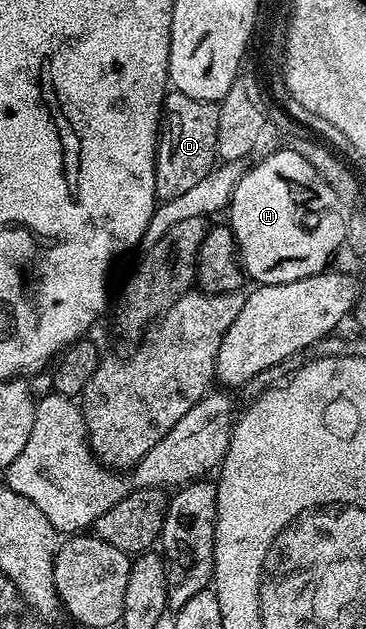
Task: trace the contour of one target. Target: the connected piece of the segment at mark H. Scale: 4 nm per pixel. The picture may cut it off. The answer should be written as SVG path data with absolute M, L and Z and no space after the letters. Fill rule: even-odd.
M281 148L281 150L274 150L267 156L263 162L258 162L254 167L247 169L243 173L242 178L235 186L234 194L230 198L228 205L228 213L230 212L230 219L228 219L228 225L230 231L234 233L234 239L238 245L238 257L240 259L240 265L244 271L245 277L254 281L254 284L258 286L271 286L272 284L288 284L289 282L295 282L296 280L304 280L310 278L314 274L323 273L327 269L326 266L330 262L330 257L337 252L338 249L343 249L344 241L346 239L346 221L339 221L338 210L332 204L331 194L326 190L322 191L322 186L317 186L310 180L307 181L306 176L309 173L308 167L302 162L300 158L294 157L294 151L290 151L287 148ZM304 187L305 196L299 192L300 188Z

